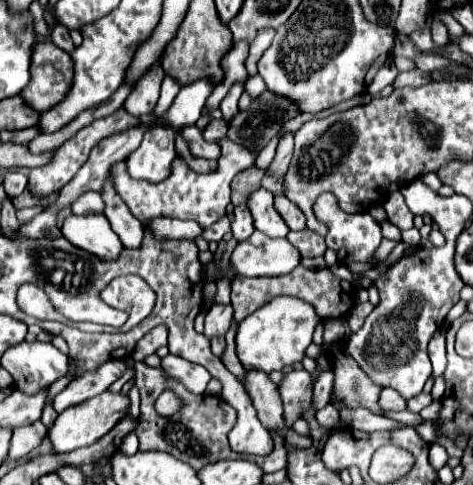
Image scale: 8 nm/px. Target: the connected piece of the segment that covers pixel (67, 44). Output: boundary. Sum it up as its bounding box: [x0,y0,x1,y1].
[52,25,74,53]

